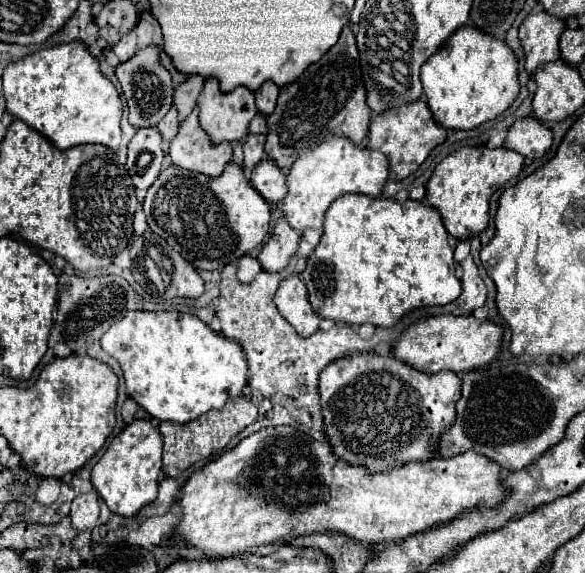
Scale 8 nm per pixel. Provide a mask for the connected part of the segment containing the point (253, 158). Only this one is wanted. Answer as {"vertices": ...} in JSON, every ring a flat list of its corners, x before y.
{"vertices":[[247,134,245,142,243,142,243,166,245,168,253,168,255,164,259,164,263,160,263,146,265,146,265,136,261,134]]}

